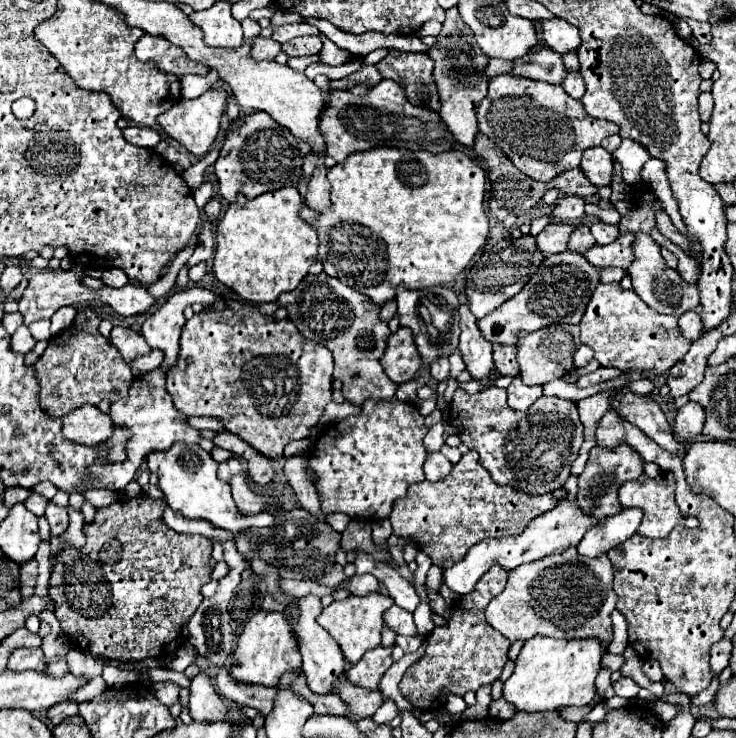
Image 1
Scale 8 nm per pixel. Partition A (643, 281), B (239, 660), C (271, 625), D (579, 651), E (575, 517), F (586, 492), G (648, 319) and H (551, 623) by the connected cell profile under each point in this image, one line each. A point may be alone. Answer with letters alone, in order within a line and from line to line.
A
B C
D
E
F
G
H

